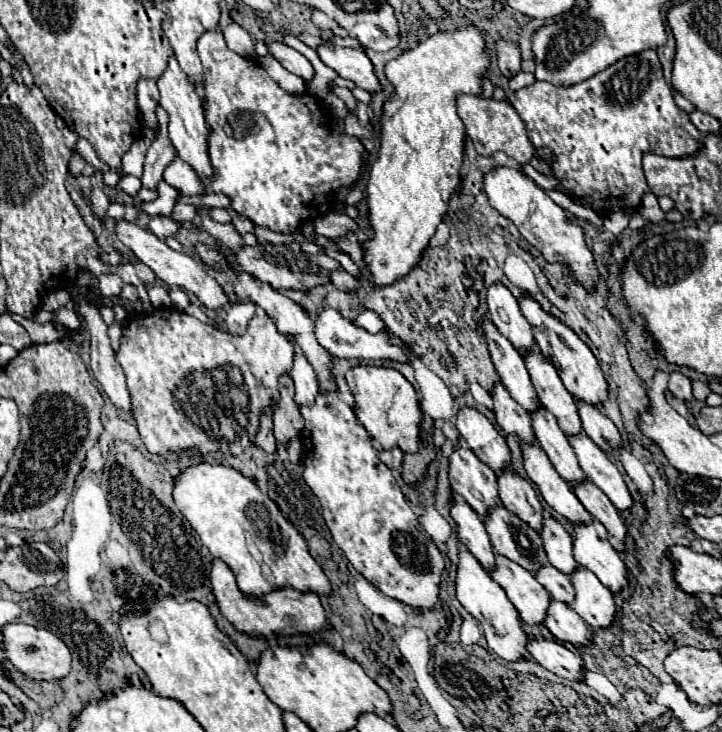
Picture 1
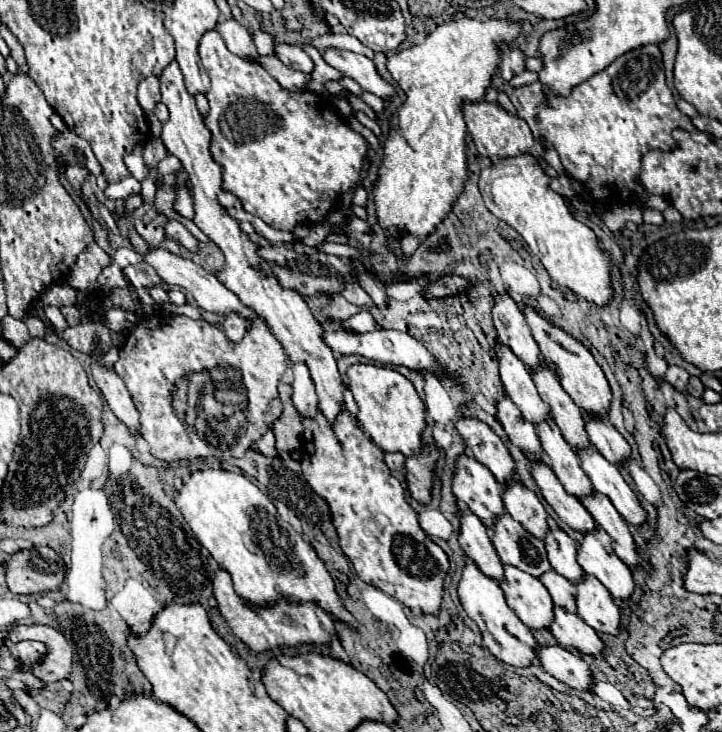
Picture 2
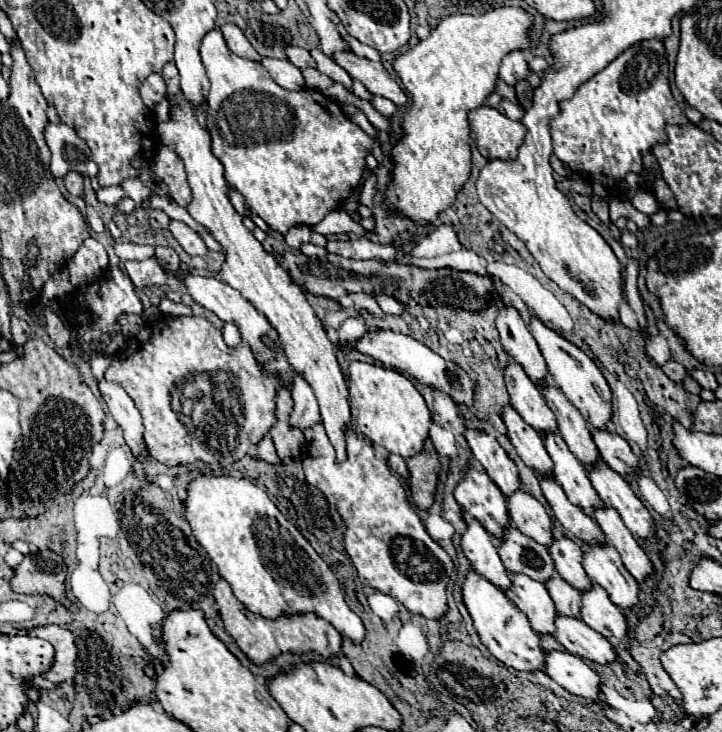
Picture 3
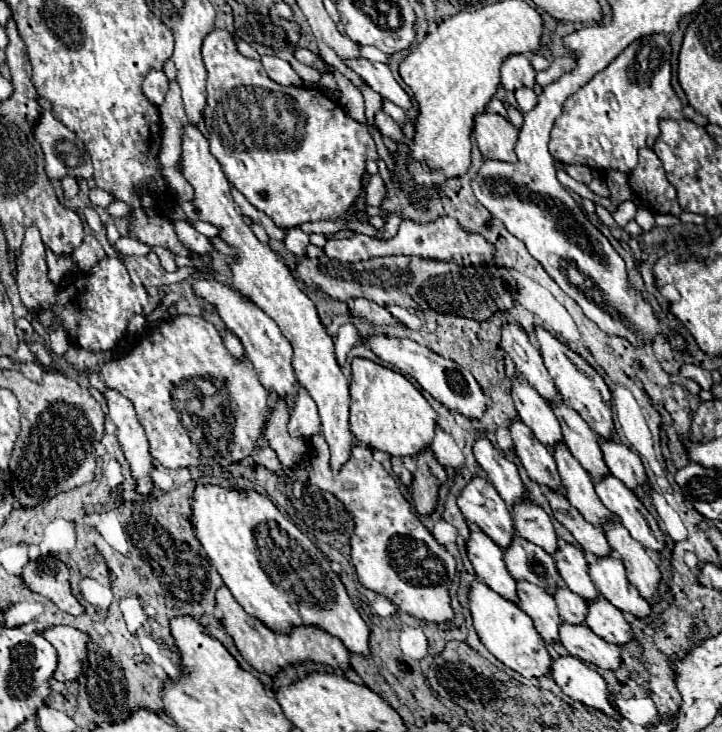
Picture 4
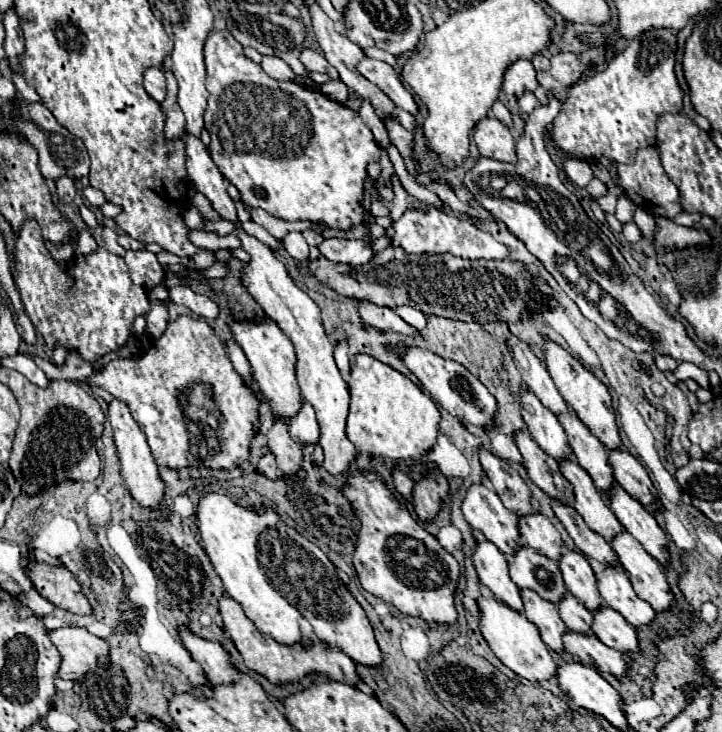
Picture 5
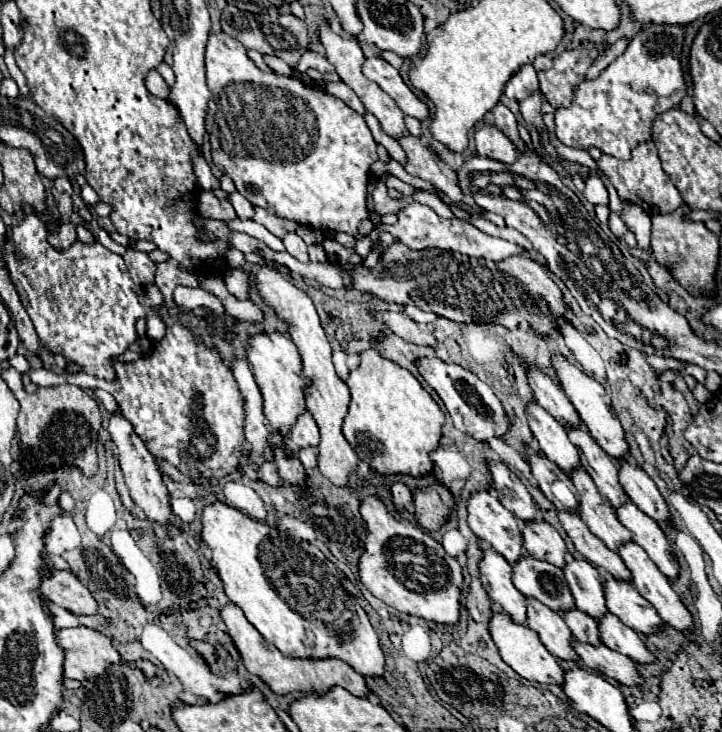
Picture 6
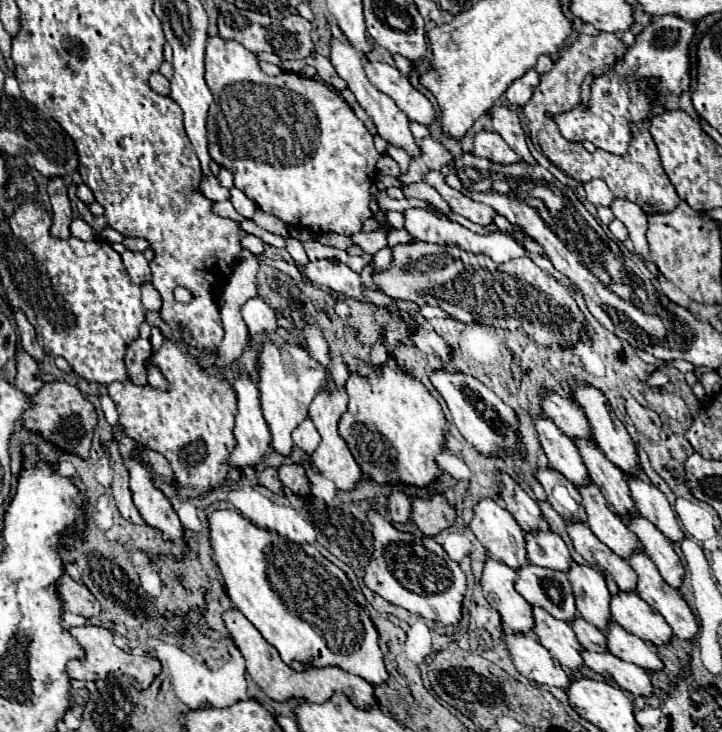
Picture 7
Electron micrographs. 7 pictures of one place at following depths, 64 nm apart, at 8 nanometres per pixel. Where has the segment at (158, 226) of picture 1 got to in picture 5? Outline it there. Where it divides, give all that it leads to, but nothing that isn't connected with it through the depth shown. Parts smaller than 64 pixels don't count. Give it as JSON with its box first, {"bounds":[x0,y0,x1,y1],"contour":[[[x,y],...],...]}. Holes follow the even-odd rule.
{"bounds":[188,230,240,252],"contour":[[[190,230],[188,232],[188,240],[202,250],[210,250],[216,252],[220,248],[240,248],[240,242],[234,236],[216,236],[210,232],[202,232],[202,230]]]}

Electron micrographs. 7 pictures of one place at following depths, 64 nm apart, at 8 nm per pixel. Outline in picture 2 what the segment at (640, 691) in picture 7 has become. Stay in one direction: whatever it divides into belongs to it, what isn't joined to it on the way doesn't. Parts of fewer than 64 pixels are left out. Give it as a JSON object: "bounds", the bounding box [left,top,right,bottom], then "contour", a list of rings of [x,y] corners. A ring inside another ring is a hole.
{"bounds":[550,606,602,654],"contour":[[[554,606],[554,620],[550,624],[550,632],[564,648],[574,648],[584,654],[602,652],[602,640],[578,614],[566,612],[560,606]]]}

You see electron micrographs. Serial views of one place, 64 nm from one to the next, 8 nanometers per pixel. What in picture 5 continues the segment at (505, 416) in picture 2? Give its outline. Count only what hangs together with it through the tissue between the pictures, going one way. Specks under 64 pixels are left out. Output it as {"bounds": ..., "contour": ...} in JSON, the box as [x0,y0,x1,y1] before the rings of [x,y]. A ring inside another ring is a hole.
{"bounds":[514,430,572,502],"contour":[[[516,430],[514,440],[516,440],[516,446],[524,458],[524,468],[528,472],[528,478],[538,488],[542,488],[550,498],[570,502],[572,500],[572,486],[566,480],[562,480],[562,488],[560,488],[558,486],[560,480],[556,480],[556,478],[562,478],[562,474],[558,470],[558,462],[552,456],[548,456],[534,442],[534,438],[530,436],[528,430]]]}

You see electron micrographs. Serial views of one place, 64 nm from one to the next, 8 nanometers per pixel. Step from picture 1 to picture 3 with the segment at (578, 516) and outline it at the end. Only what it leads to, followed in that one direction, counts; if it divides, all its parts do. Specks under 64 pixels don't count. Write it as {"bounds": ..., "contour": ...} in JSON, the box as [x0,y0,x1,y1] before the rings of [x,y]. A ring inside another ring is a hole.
{"bounds":[538,474,604,544],"contour":[[[538,474],[544,498],[548,500],[556,520],[570,530],[574,536],[578,536],[580,540],[588,542],[588,544],[596,544],[596,542],[604,542],[604,534],[598,526],[598,522],[594,518],[590,518],[588,514],[584,514],[584,510],[576,504],[572,504],[568,500],[568,496],[564,494],[564,490],[560,488],[560,484],[552,478],[552,476],[542,476]]]}

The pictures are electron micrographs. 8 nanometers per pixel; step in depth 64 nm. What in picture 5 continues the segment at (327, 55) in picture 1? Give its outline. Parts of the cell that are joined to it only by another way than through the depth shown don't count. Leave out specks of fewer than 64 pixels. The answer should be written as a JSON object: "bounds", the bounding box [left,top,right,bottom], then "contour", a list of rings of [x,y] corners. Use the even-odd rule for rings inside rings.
{"bounds":[356,58,418,114],"contour":[[[364,58],[362,62],[358,62],[356,70],[366,80],[370,80],[374,86],[378,86],[396,106],[404,108],[410,114],[416,114],[418,106],[414,102],[412,94],[402,86],[402,82],[398,80],[398,76],[390,64],[380,62],[380,60],[372,60],[372,58]]]}

